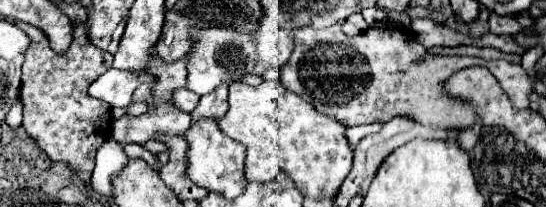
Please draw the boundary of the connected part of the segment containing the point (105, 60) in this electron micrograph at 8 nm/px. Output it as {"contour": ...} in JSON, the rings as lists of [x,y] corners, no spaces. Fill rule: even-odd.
{"contour":[[[26,23],[16,25],[22,27],[32,39],[22,65],[22,127],[34,139],[36,147],[48,155],[48,159],[66,163],[68,169],[76,171],[80,181],[88,187],[94,169],[94,155],[98,147],[110,137],[112,115],[110,105],[90,97],[86,87],[90,87],[94,79],[112,67],[114,55],[90,45],[88,33],[84,33],[84,23],[74,25],[74,41],[68,53],[54,53],[40,29]]]}

